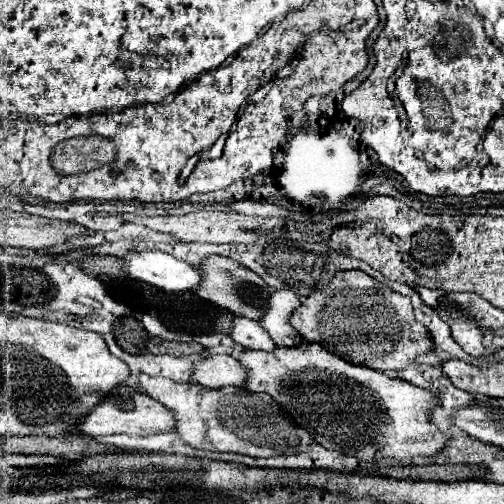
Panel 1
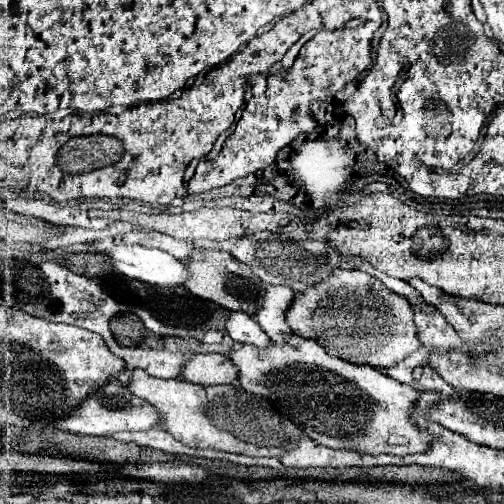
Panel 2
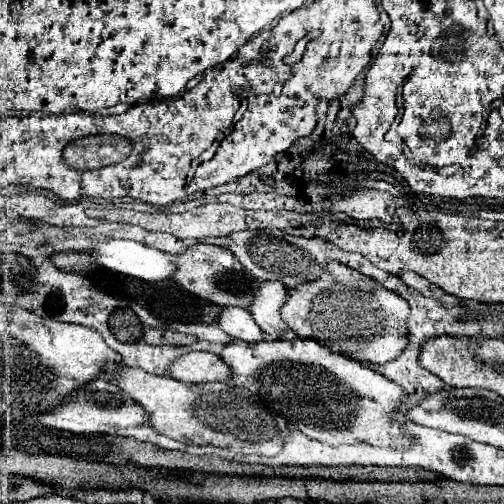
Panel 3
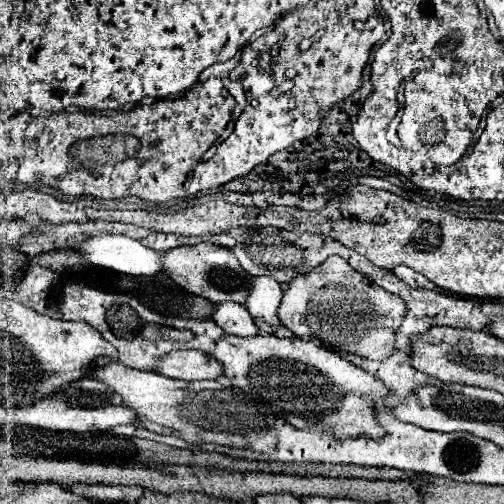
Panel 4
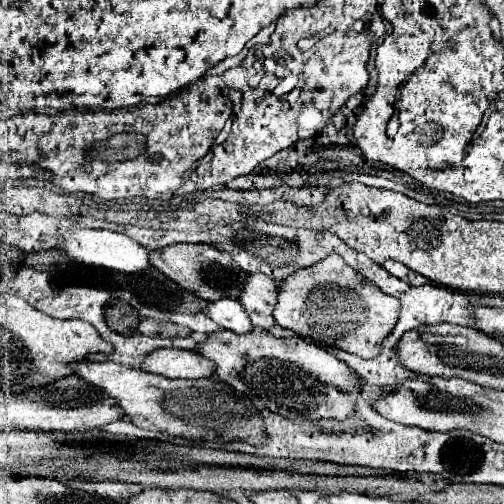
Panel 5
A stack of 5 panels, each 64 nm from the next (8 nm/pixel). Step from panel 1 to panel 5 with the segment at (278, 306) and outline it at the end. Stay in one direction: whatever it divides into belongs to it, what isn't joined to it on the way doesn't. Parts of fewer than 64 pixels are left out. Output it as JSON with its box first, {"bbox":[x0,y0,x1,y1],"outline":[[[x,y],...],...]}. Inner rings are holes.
{"bbox":[240,274,276,330],"outline":[[[248,274],[244,282],[244,292],[240,294],[240,304],[248,312],[254,326],[268,330],[274,326],[274,304],[276,304],[276,282],[266,274]]]}

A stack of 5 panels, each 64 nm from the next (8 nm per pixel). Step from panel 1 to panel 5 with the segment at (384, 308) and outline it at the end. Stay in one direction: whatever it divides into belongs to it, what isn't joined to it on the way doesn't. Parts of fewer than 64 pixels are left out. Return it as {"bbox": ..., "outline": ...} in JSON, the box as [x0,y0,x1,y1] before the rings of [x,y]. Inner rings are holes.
{"bbox":[274,254,400,358],"outline":[[[330,254],[278,284],[274,320],[302,338],[312,338],[360,358],[374,358],[380,354],[380,342],[392,332],[398,312],[400,302],[396,298],[380,292],[370,280],[344,264],[338,254]]]}

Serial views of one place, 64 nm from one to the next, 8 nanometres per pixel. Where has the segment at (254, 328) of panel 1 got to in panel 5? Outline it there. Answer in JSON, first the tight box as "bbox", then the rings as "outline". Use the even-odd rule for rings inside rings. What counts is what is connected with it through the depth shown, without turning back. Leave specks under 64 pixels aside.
{"bbox":[206,298,252,334],"outline":[[[220,298],[216,302],[208,302],[206,306],[206,314],[220,326],[238,334],[250,332],[252,330],[252,322],[246,314],[246,310],[238,304],[238,300],[232,298]]]}

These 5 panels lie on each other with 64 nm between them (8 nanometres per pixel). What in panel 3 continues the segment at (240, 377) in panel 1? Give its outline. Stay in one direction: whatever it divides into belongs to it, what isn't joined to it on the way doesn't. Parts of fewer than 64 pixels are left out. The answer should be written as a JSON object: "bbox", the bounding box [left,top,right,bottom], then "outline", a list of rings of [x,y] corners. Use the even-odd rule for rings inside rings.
{"bbox":[168,352,230,384],"outline":[[[186,352],[170,364],[168,374],[174,380],[182,380],[182,382],[190,382],[190,384],[226,382],[230,378],[230,368],[216,354]]]}

